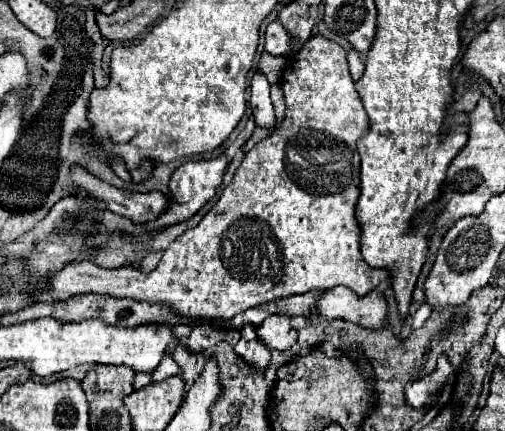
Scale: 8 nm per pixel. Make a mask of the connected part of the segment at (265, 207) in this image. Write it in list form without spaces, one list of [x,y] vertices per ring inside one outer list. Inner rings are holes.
[[[322,35],[310,37],[302,49],[288,59],[280,87],[286,101],[286,115],[280,127],[246,153],[220,199],[196,227],[186,229],[170,243],[152,273],[144,275],[132,267],[102,269],[92,261],[70,263],[52,277],[44,291],[44,299],[52,301],[80,293],[102,293],[170,305],[186,317],[212,321],[214,317],[232,319],[250,307],[274,299],[308,291],[326,291],[338,285],[344,285],[362,297],[388,279],[388,271],[364,265],[360,255],[360,227],[354,217],[360,195],[360,157],[356,141],[366,133],[368,117],[350,77],[346,51]]]

